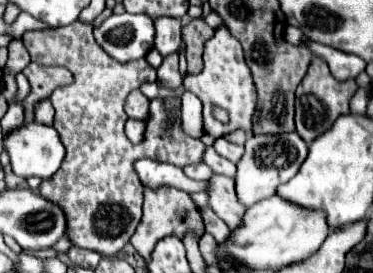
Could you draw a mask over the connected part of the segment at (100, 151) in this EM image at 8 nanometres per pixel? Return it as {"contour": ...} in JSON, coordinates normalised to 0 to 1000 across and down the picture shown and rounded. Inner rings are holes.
{"contour":[[[201,77],[164,106],[67,114],[56,143],[83,223],[105,238],[180,245],[196,267],[196,304],[153,319],[131,355],[147,392],[142,465],[158,480],[180,568],[164,619],[137,656],[110,663],[105,714],[169,766],[180,802],[174,868],[201,905],[298,941],[340,897],[378,802],[383,678],[357,619],[357,590],[399,575],[496,612],[539,590],[550,531],[485,480],[483,396],[464,410],[442,407],[432,359],[402,366],[402,432],[391,451],[383,524],[357,531],[340,509],[330,487],[330,458],[340,443],[340,414],[330,407],[335,355],[357,326],[373,326],[378,304],[421,297],[421,275],[394,216],[362,216],[362,231],[319,231],[298,216],[276,172],[265,172],[244,106],[244,92]],[[461,418],[464,447],[453,436]]]}

